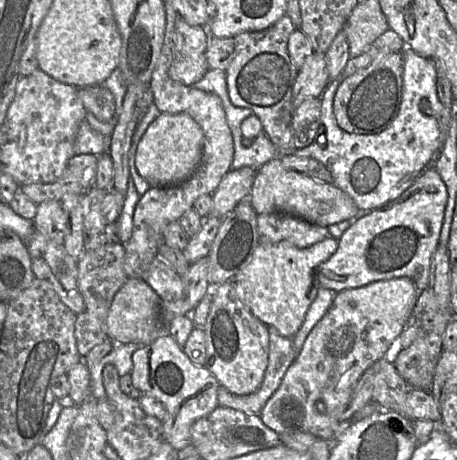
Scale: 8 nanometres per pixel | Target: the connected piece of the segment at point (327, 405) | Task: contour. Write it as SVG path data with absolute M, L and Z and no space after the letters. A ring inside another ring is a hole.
M408 277L375 281L338 292L325 315L309 333L280 386L261 411L260 417L264 424L278 435L303 431L328 442L335 442L341 428L339 418L359 379L372 364L391 355L400 334L412 322L418 294L419 291Z

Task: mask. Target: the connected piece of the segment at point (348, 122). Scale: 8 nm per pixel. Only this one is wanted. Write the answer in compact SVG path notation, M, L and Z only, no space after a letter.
M401 52L375 60L354 75L342 78L333 99L337 125L347 133L376 134L396 117L402 99L403 59Z

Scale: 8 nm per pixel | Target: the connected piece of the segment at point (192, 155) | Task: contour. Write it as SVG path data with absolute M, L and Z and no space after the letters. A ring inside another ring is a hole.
M161 113L142 136L135 156L140 176L151 187L168 187L186 181L198 168L203 147L203 132L187 113Z

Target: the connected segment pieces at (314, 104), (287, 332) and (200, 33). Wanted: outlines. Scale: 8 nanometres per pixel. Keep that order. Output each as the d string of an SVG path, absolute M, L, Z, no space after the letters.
M317 97L305 99L292 113L292 146L304 148L321 134L321 102Z
M331 236L305 248L298 248L287 241L260 242L249 262L231 282L238 298L256 318L267 326L275 327L282 336L292 339L317 296L319 267L337 248L338 239Z
M178 16L175 23L173 60L169 68L172 80L191 86L209 69L206 50L209 41L206 27L191 26Z

